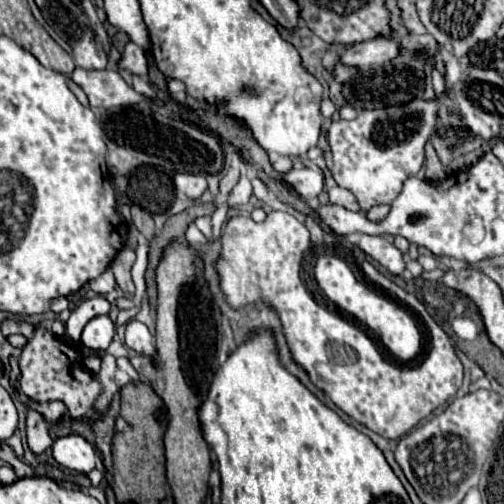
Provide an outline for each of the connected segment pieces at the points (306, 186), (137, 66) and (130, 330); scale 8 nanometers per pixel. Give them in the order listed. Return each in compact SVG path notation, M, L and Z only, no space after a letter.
M293 167L291 171L281 173L281 179L283 179L293 191L297 191L305 201L317 199L319 193L321 193L323 187L325 187L323 173L313 171L313 169L307 169L307 167L301 167L301 169Z
M127 43L123 53L121 53L119 67L131 71L133 75L147 75L147 57L145 57L145 51L139 45L135 45L135 43Z
M133 319L125 325L125 345L129 349L133 349L135 353L139 353L139 355L157 357L153 335L149 333L149 329L141 321Z

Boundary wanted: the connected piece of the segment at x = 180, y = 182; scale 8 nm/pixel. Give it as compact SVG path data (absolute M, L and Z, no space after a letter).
M179 173L175 175L175 187L183 191L189 199L199 199L207 191L207 179L203 175Z

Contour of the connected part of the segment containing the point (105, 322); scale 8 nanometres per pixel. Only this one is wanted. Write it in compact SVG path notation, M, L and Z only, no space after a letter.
M101 315L101 317L91 319L85 325L83 335L81 335L81 343L89 349L105 351L111 345L113 335L115 335L115 323L107 315Z

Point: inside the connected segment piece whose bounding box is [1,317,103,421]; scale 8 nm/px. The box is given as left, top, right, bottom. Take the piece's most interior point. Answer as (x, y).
(50, 370)

